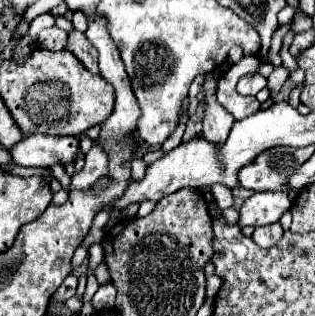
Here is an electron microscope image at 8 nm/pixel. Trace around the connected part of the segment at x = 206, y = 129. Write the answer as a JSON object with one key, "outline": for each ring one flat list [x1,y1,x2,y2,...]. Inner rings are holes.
{"outline":[[204,73,204,83,202,83,202,91,204,91,204,99,202,99,202,103,204,103,202,137,212,141,212,143,224,143,234,119,218,103,216,87,218,87,218,79,214,77,214,73]]}

